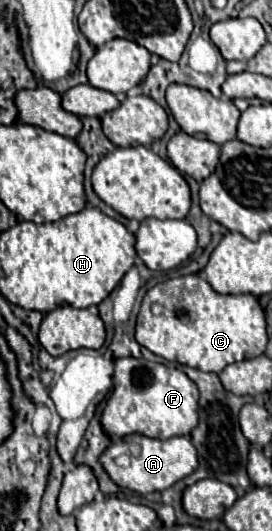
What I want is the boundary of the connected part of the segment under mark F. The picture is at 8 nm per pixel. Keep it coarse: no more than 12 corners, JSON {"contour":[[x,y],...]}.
{"contour":[[116,358],[102,428],[166,440],[198,426],[182,370]]}

